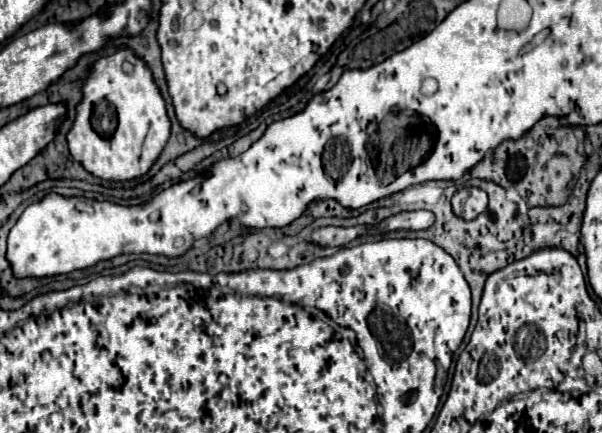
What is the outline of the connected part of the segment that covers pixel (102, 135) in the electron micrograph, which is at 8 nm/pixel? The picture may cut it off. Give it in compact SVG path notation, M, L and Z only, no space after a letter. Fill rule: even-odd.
M128 47L98 57L82 81L82 99L76 105L76 119L66 135L72 157L100 179L128 181L142 177L152 167L168 137L170 119L166 103L148 63ZM124 59L134 63L134 73L122 71Z

